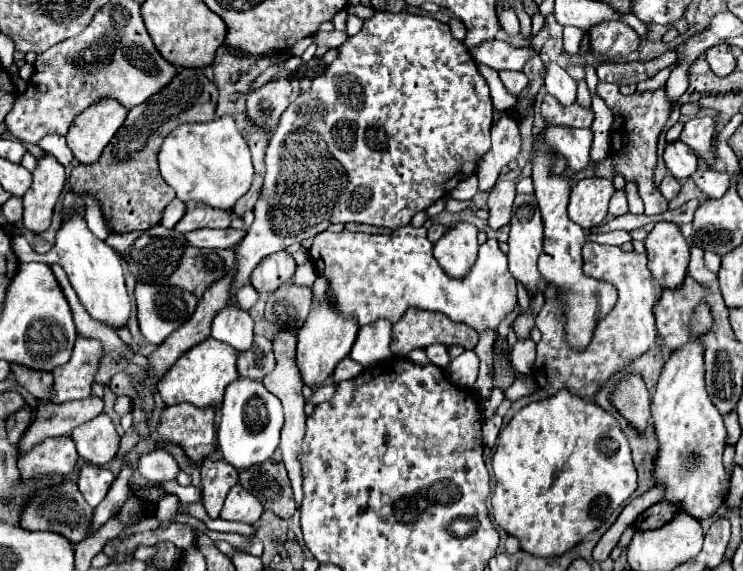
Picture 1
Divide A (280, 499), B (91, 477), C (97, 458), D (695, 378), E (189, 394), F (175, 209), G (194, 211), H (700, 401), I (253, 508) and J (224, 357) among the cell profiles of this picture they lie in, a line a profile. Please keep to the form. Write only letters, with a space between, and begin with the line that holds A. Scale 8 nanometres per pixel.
A
B
C
D H
E J
F
G
I

